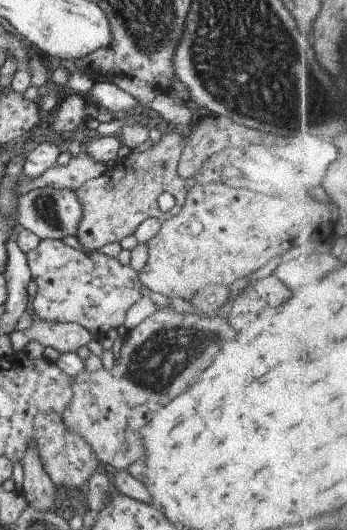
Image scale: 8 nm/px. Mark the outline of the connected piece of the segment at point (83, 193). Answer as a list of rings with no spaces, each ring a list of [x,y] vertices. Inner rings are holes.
[[[162,127],[159,143],[151,144],[145,151],[133,148],[129,155],[115,161],[110,170],[106,169],[99,177],[86,181],[74,191],[81,206],[81,219],[74,236],[83,251],[96,252],[107,243],[121,241],[133,234],[139,223],[148,217],[162,221],[177,215],[188,190],[185,179],[177,175],[181,149],[185,145],[184,133],[178,128]],[[161,193],[169,193],[174,199],[168,211],[159,210],[157,198]]]

